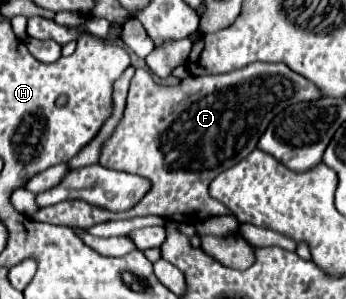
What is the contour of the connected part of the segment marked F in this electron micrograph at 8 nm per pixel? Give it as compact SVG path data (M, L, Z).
M256 63L224 75L190 75L176 87L162 87L154 83L146 69L136 69L130 81L124 115L108 141L104 141L98 163L102 167L108 165L108 169L148 177L150 191L140 199L140 203L122 213L72 199L42 207L32 215L32 219L88 229L98 223L140 215L158 215L188 225L196 225L214 215L228 215L230 209L208 195L210 181L256 149L260 135L276 113L292 103L320 97L322 93L312 85L312 81L292 73L286 65Z

